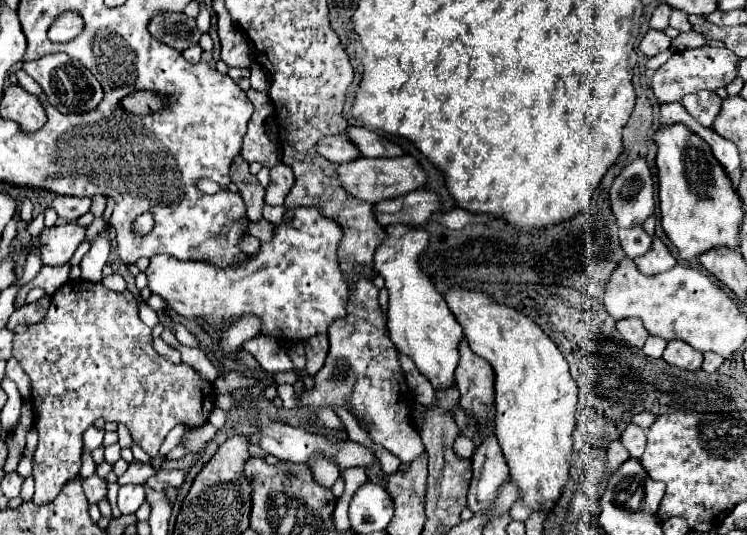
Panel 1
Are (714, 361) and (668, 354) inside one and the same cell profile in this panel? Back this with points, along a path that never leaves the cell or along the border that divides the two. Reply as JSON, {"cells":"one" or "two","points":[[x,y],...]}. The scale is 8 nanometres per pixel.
{"cells":"two","points":[[701,370],[704,361],[704,354]]}

